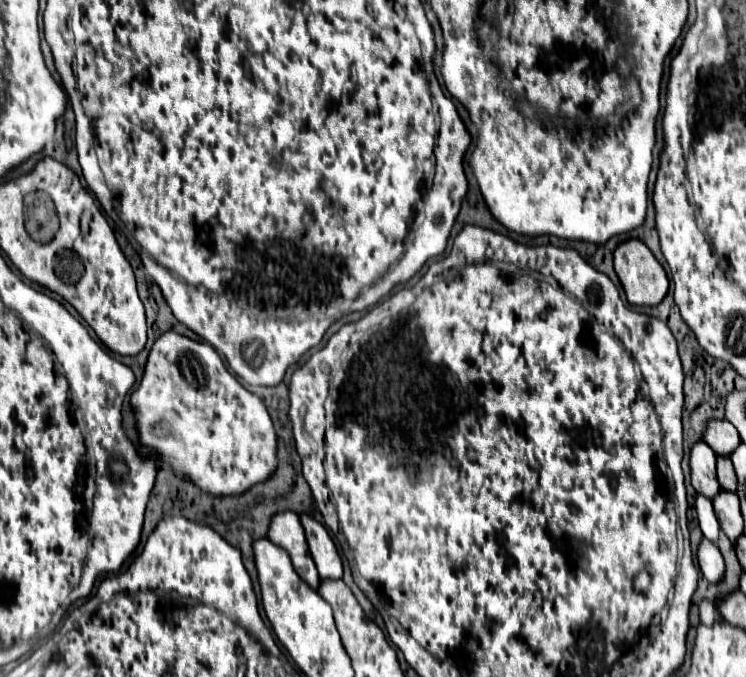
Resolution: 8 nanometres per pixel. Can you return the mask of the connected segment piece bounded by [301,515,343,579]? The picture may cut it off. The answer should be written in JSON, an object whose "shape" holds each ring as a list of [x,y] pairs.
{"shape":[[[309,515],[301,517],[301,523],[305,527],[309,551],[319,569],[319,577],[321,579],[343,579],[343,563],[327,529]]]}

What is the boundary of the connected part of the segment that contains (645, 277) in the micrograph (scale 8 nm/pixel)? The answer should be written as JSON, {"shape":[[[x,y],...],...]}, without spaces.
{"shape":[[[627,239],[615,249],[615,273],[631,305],[657,305],[663,301],[669,279],[661,263],[639,239]]]}

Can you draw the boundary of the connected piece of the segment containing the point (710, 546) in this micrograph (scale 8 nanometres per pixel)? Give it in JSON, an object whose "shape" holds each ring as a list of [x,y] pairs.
{"shape":[[[703,539],[701,545],[699,545],[697,559],[699,559],[699,567],[701,567],[701,571],[703,571],[703,575],[709,583],[717,585],[717,583],[723,581],[723,577],[725,577],[725,559],[723,559],[723,555],[717,549],[715,543]]]}

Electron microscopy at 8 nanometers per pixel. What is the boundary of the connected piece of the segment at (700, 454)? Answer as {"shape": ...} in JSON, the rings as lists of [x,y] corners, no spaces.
{"shape":[[[699,441],[691,449],[691,483],[699,495],[715,499],[721,493],[721,485],[715,475],[717,455],[709,449],[705,441]]]}

